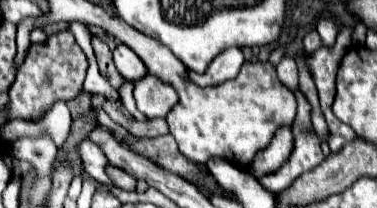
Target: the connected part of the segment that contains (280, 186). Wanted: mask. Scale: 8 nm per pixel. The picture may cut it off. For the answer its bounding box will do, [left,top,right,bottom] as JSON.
[258,89,324,192]

